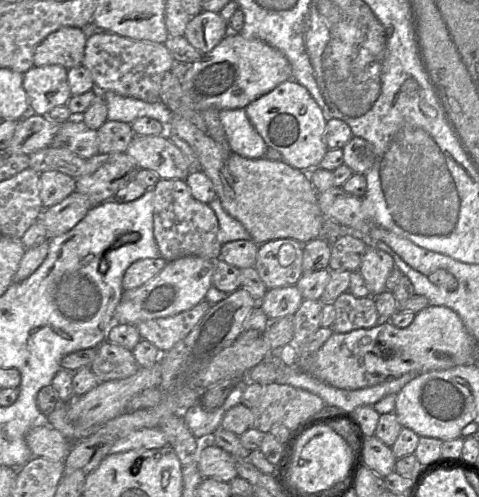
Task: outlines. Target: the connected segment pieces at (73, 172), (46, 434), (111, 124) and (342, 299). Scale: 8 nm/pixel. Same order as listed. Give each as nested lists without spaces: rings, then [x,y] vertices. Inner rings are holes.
[[[47,147],[29,155],[29,168],[39,174],[47,171],[59,171],[73,178],[79,177],[86,166],[86,160],[64,149]]]
[[[46,424],[32,428],[26,435],[26,443],[33,457],[51,461],[64,461],[73,445],[58,430]]]
[[[106,121],[97,130],[98,153],[126,152],[135,134],[131,124],[122,121]]]
[[[347,291],[333,302],[333,307],[333,333],[344,334],[353,330],[369,329],[379,323],[374,297],[356,298]]]

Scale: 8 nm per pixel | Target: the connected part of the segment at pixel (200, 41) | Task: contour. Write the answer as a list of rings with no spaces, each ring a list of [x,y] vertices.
[[[201,11],[190,18],[185,37],[201,53],[208,53],[230,32],[229,24],[217,12]]]

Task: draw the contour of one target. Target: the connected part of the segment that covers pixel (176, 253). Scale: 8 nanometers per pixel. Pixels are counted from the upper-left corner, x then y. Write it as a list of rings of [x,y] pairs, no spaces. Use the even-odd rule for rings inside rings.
[[[159,179],[152,187],[153,233],[161,257],[167,262],[187,256],[209,260],[220,258],[222,244],[218,239],[218,219],[209,203],[196,200],[181,179]]]

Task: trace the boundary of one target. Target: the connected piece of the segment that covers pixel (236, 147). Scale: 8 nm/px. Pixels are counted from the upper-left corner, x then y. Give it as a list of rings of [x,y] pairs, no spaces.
[[[244,108],[218,112],[230,151],[248,159],[264,158],[268,146],[247,117]]]

